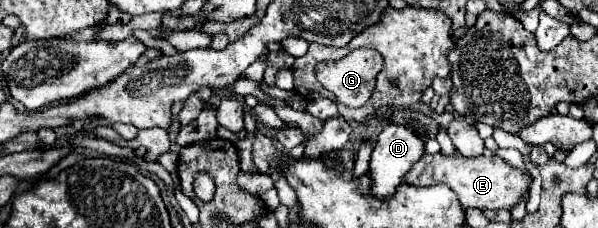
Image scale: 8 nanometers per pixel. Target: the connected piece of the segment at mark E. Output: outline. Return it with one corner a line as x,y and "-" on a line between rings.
423,154
423,158
415,164
415,168
407,174
405,182
413,186
433,186
439,182
445,182
459,198
463,208
491,208
491,210
511,210
529,190
529,184
533,182
533,176
529,172
523,172
511,164
507,164
499,156
479,156
479,158
463,158
453,156
445,158
441,154

